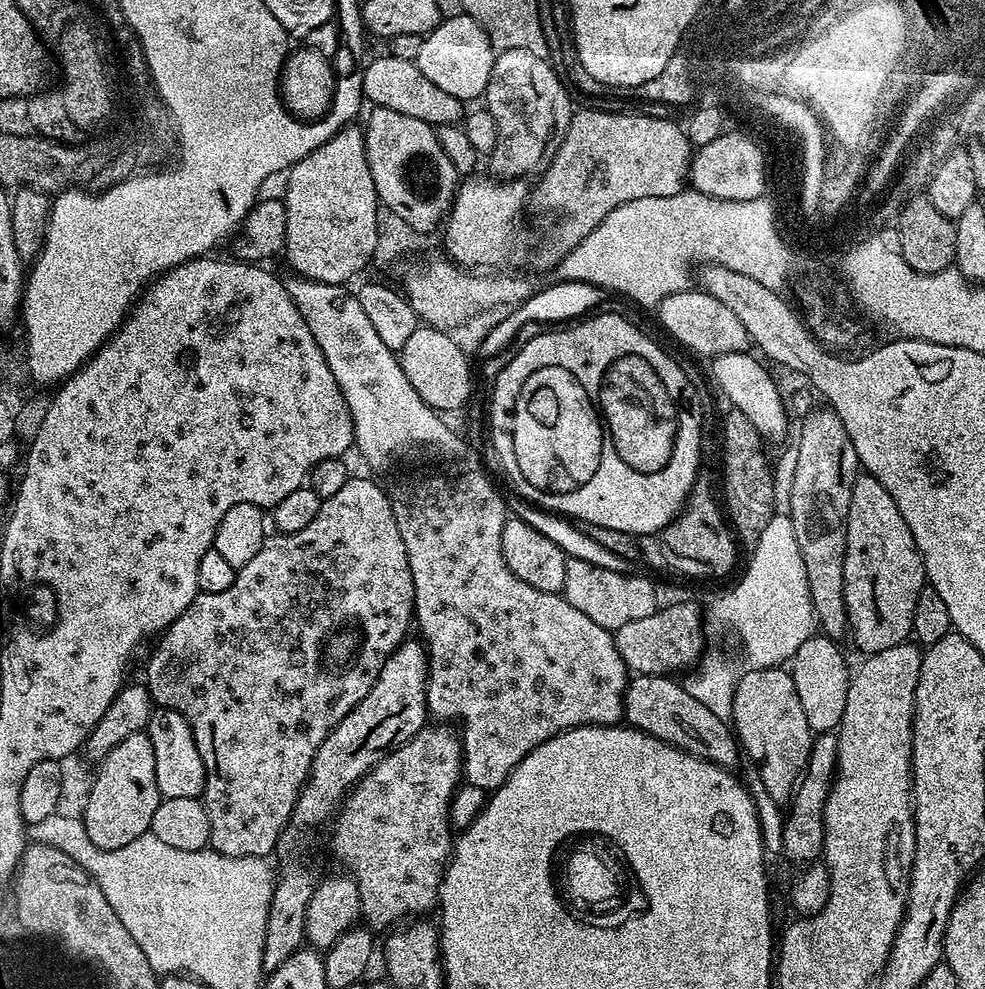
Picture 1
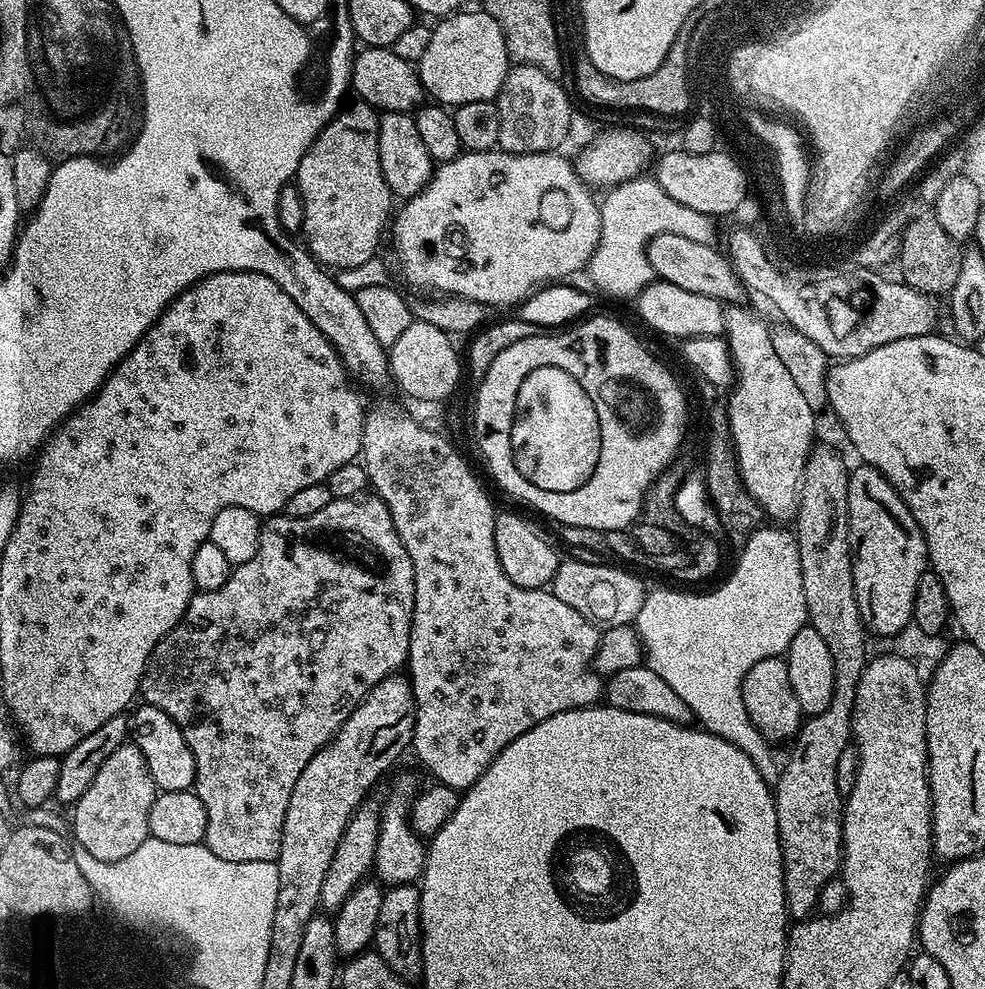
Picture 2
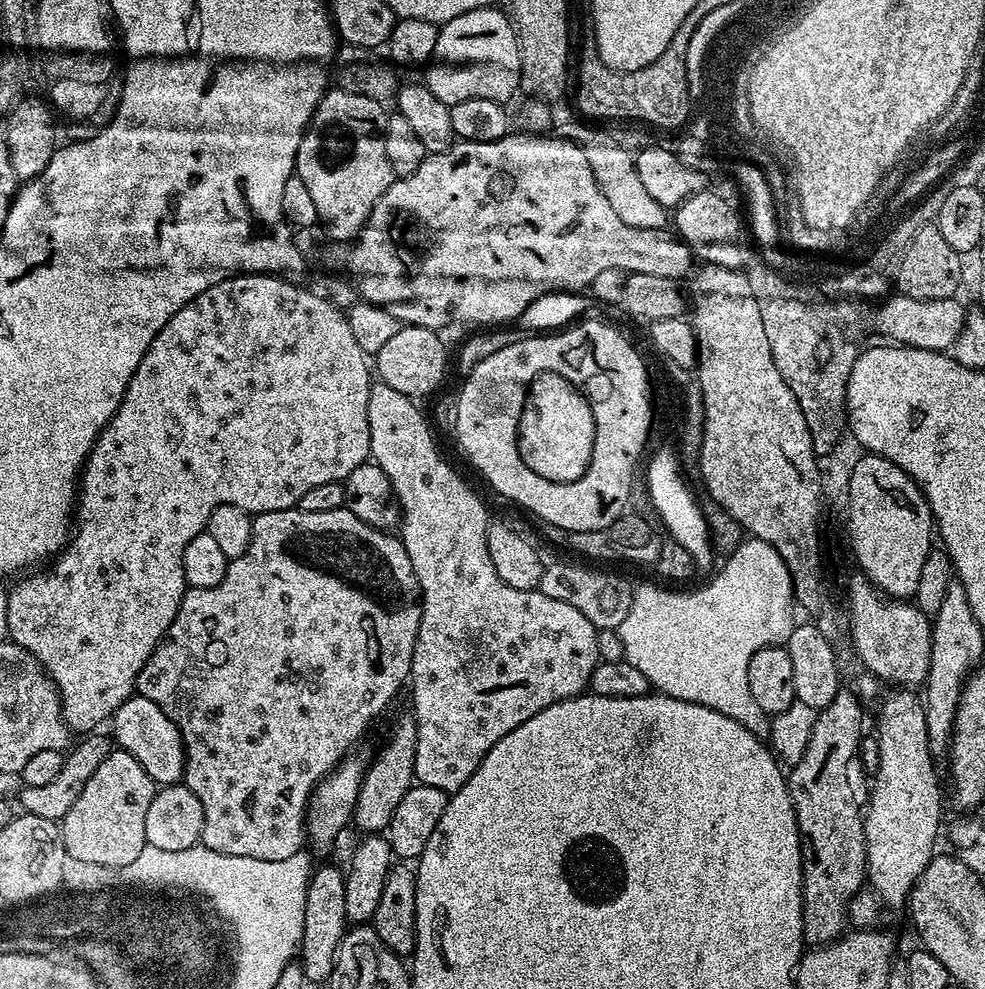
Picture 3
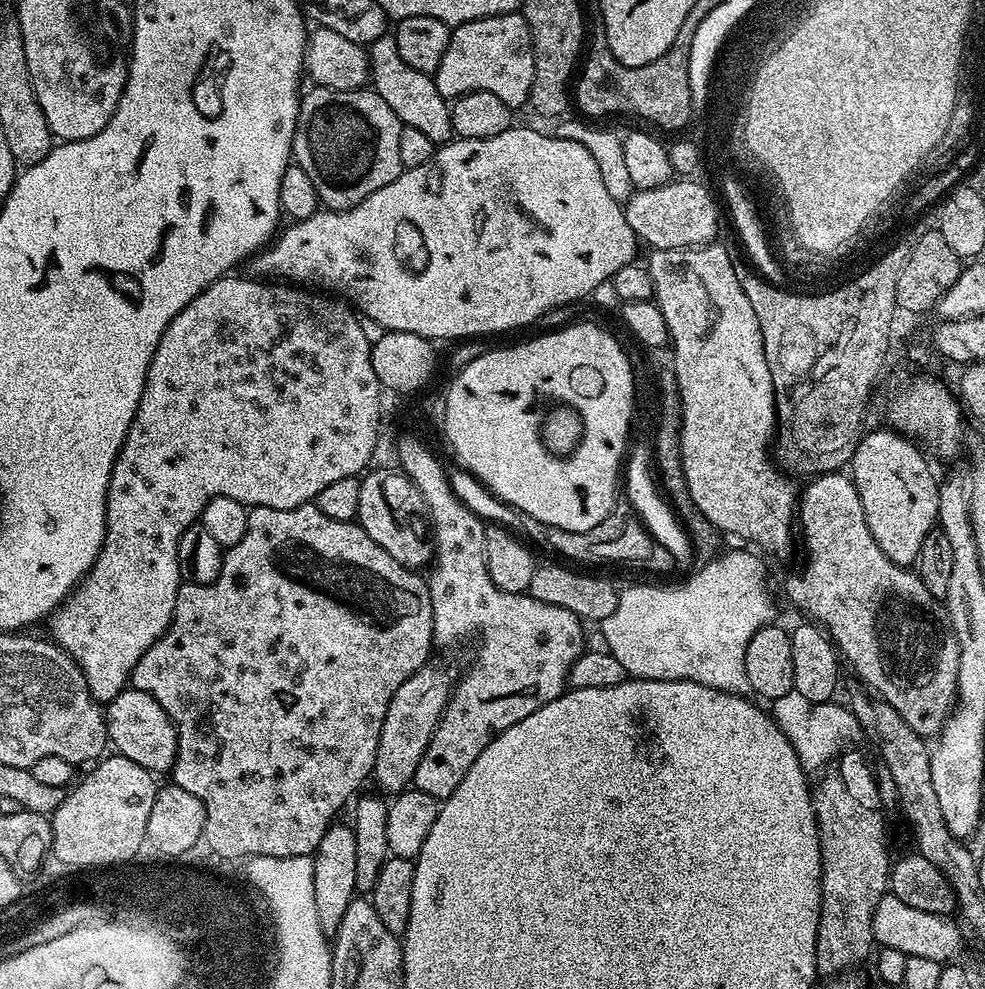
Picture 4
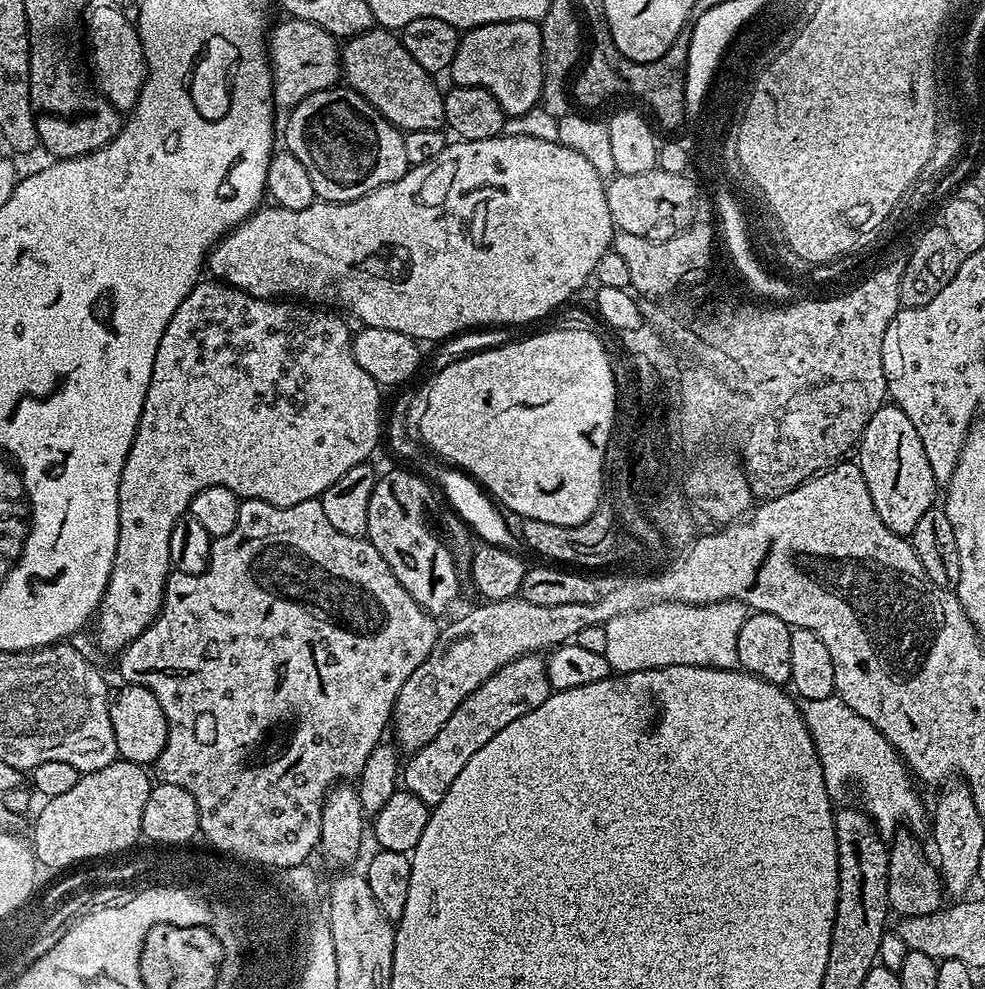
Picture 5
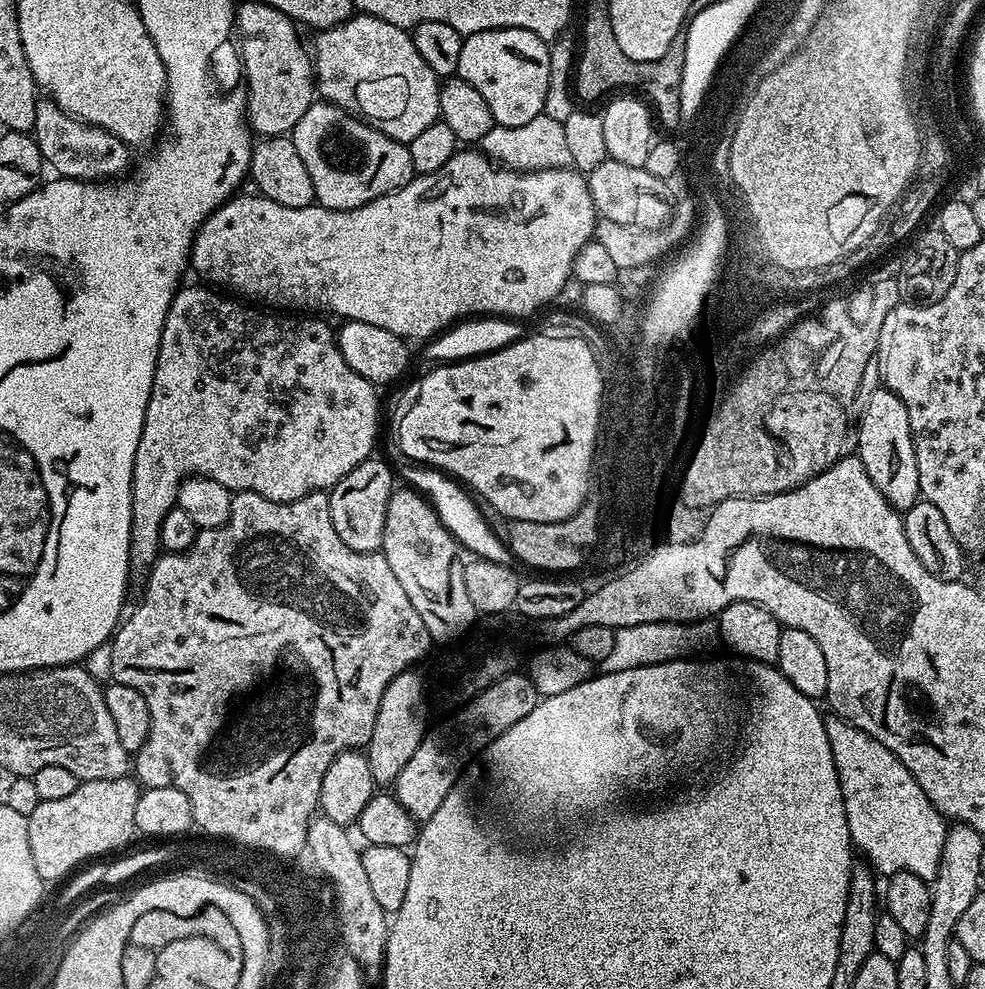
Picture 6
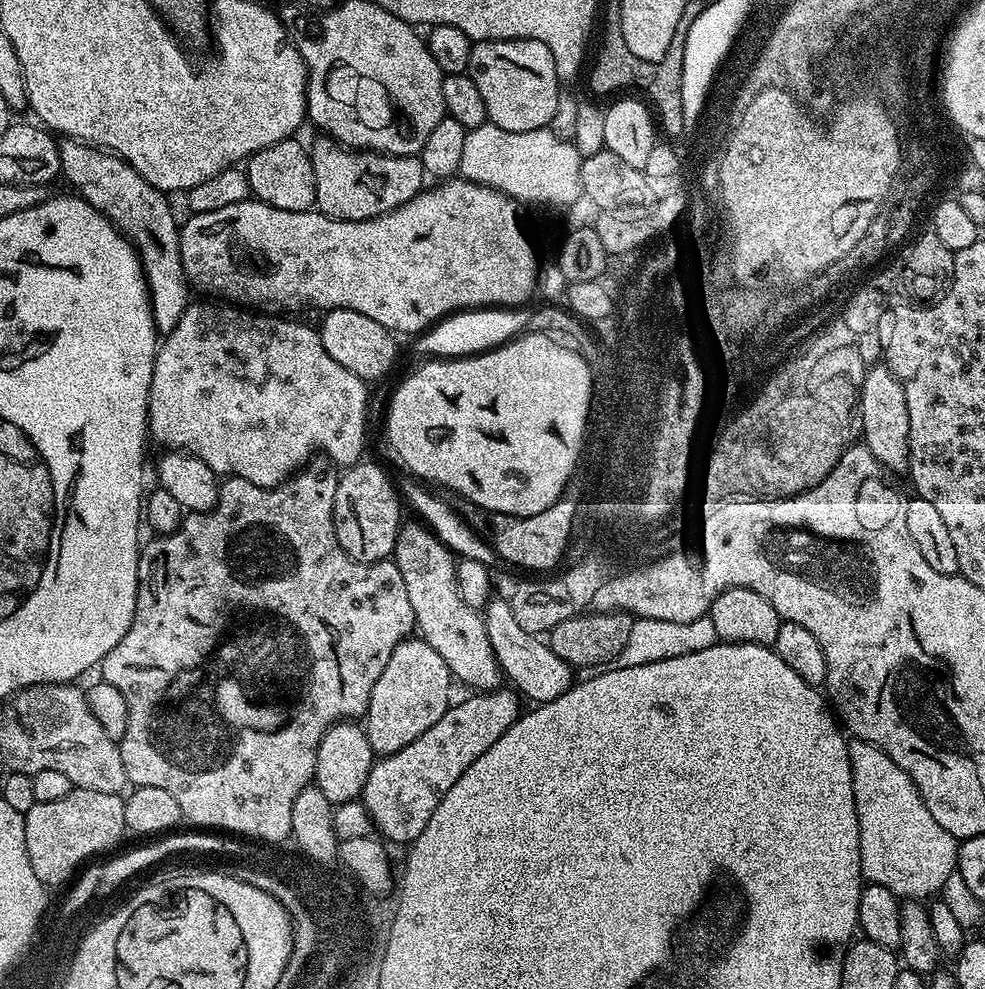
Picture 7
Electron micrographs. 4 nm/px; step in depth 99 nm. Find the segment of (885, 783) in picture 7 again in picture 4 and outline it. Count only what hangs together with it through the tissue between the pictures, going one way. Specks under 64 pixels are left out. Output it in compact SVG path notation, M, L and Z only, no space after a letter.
M795 689L773 699L770 714L798 754L799 764L809 774L824 767L832 758L839 757L846 749L860 742L862 733L857 719L849 709L837 701L812 702Z

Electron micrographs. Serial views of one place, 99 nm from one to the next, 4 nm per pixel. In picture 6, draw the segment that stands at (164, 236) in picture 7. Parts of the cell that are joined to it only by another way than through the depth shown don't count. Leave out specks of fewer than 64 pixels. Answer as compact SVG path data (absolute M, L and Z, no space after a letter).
M51 98L37 99L31 135L35 139L45 165L51 171L53 168L56 171L53 173L57 177L65 180L108 182L113 178L123 177L129 171L129 145L123 144L117 136L111 136L106 130L95 128L85 120L66 114Z

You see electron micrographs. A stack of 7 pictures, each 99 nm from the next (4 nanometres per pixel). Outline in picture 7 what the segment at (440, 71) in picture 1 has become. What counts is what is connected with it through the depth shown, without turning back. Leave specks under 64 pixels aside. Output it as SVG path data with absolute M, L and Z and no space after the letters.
M482 40L472 45L468 72L485 103L487 119L502 130L525 132L547 128L562 91L556 63L537 40Z

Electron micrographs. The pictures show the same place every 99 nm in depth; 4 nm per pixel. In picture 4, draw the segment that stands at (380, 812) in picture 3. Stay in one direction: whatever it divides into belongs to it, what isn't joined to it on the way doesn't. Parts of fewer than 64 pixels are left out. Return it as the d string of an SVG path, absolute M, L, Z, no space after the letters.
M435 660L423 664L417 672L410 674L410 678L406 678L406 682L394 690L394 698L390 698L390 706L386 706L386 718L382 722L382 734L378 738L371 775L371 779L376 780L381 788L381 793L399 794L412 784L418 762L422 762L422 754L426 754L426 746L430 746L430 738L452 697L458 671L444 660Z

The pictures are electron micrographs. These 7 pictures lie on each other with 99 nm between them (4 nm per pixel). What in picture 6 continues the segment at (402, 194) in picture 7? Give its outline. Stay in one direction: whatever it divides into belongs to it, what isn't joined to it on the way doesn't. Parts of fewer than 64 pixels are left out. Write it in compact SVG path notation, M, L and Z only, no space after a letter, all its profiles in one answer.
M323 98L317 99L308 107L306 114L298 120L290 135L294 146L298 146L302 162L306 162L306 170L310 173L310 182L314 182L314 194L319 207L331 208L334 212L354 210L374 198L382 198L386 194L397 192L412 181L414 173L407 144L382 134L382 130L369 124L367 119L353 114L347 108L329 104Z

